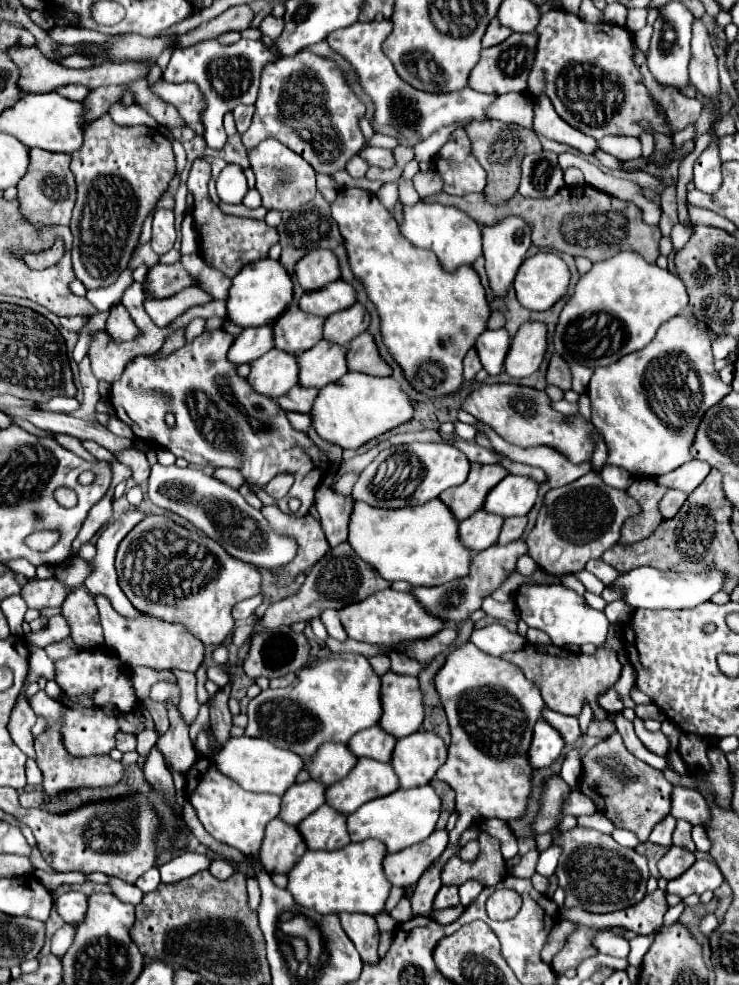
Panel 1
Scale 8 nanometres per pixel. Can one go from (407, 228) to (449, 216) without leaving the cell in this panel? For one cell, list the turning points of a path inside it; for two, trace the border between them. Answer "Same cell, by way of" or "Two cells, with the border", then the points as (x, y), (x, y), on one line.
Same cell, by way of (436, 233)

